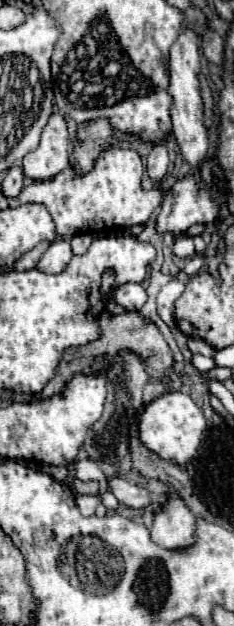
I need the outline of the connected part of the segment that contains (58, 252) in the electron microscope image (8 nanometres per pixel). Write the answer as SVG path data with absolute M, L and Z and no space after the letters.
M58 240L58 242L52 242L50 248L42 254L36 268L44 274L60 274L68 266L70 258L72 258L70 244L66 240Z

